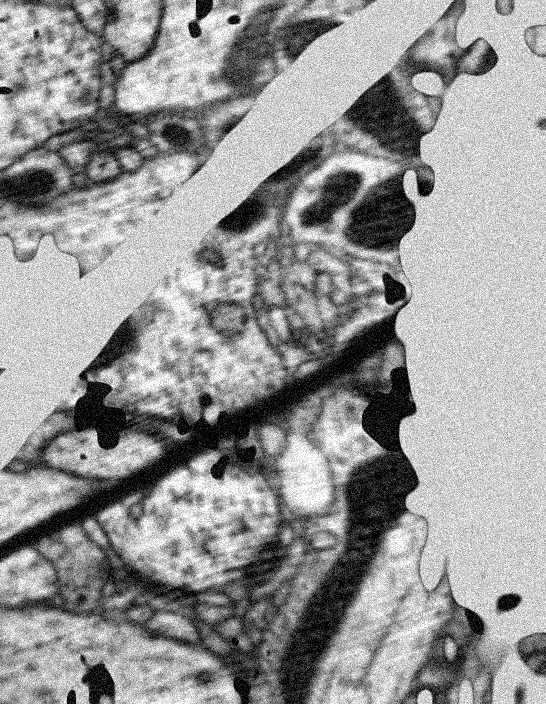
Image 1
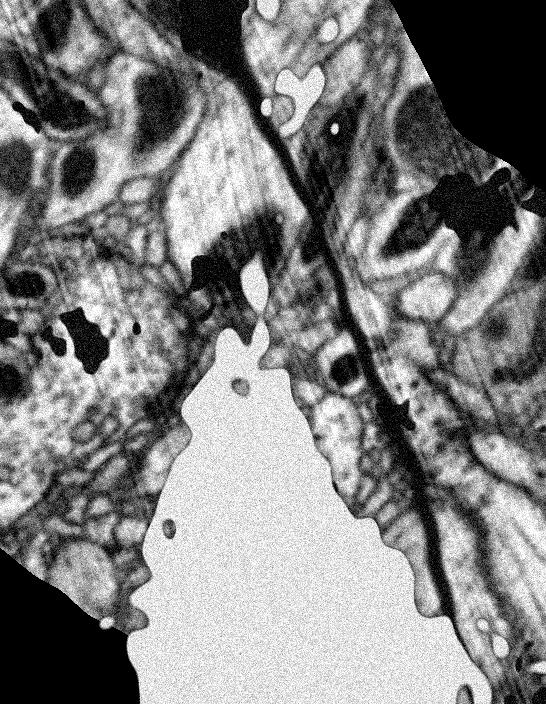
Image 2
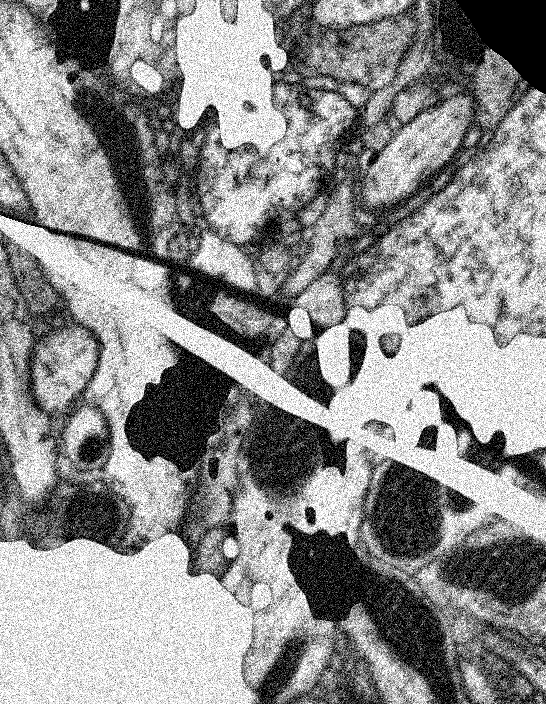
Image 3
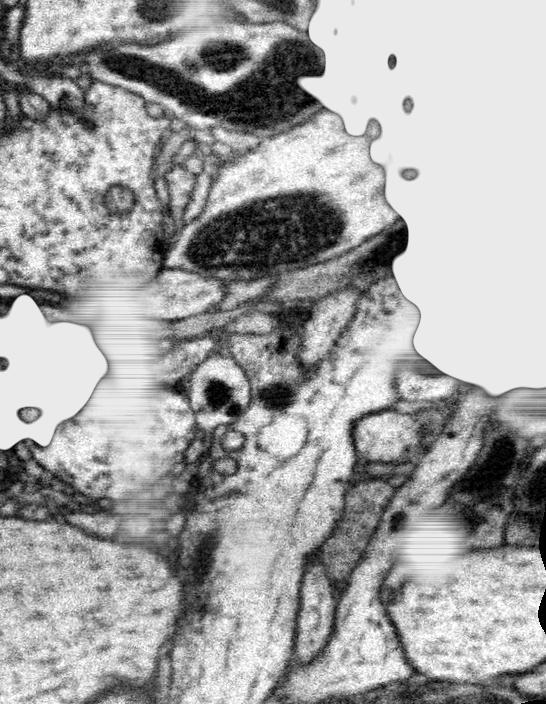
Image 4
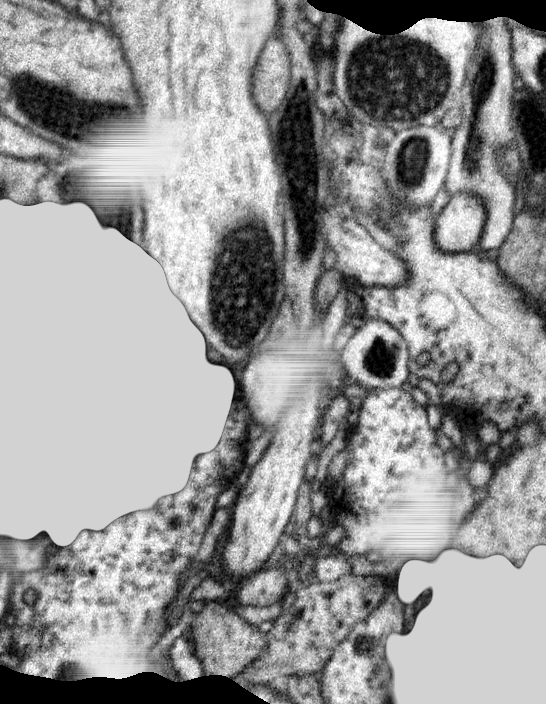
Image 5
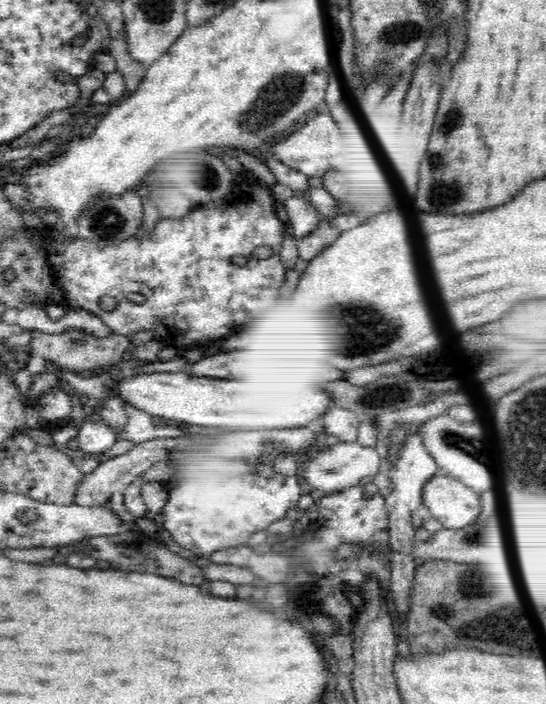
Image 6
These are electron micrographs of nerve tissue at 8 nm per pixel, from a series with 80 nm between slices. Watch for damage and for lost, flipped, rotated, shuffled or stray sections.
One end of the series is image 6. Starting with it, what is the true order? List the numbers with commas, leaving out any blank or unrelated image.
6, 2, 5, 4, 3, 1

